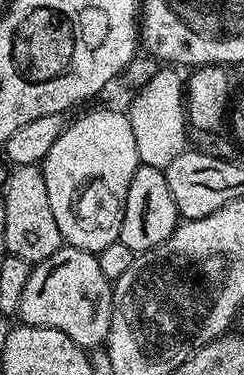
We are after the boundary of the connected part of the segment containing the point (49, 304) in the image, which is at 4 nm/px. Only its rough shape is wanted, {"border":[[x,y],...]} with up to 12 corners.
{"border":[[63,244],[24,283],[17,320],[94,351],[114,290],[97,256]]}

